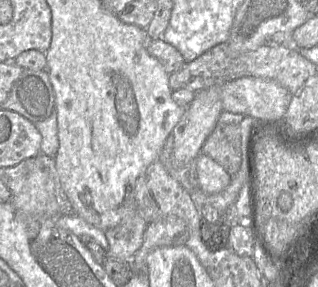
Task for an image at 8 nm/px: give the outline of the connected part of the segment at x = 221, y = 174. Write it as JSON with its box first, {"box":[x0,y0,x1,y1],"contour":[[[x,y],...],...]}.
{"box":[195,153,232,194],"contour":[[[200,153],[195,165],[197,185],[205,194],[220,193],[229,186],[232,177],[211,157]]]}

